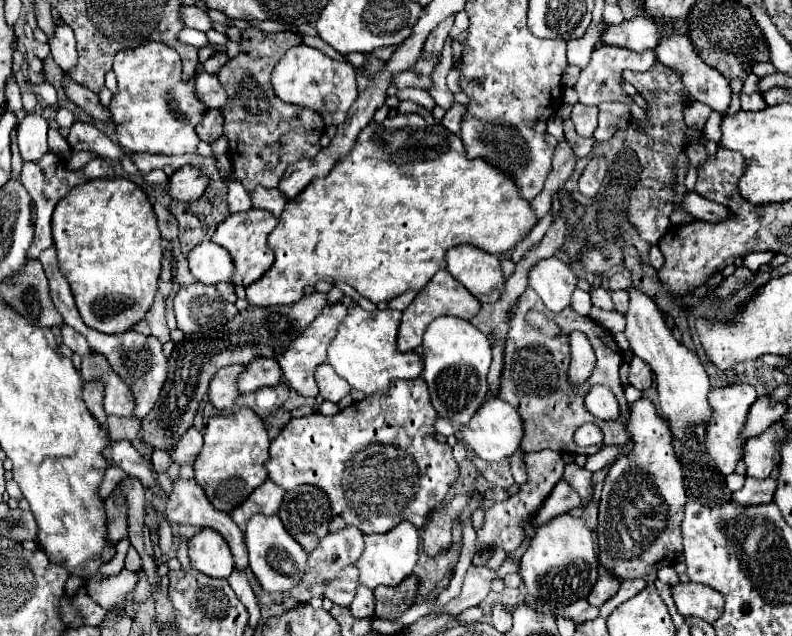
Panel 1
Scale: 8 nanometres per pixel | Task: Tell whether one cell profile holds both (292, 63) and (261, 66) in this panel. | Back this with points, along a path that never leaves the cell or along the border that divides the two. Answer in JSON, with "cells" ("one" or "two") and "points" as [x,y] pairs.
{"cells":"two","points":[[303,42],[292,47],[285,54],[285,57],[282,57],[276,63],[271,74],[271,84],[275,96],[280,101],[289,104]]}

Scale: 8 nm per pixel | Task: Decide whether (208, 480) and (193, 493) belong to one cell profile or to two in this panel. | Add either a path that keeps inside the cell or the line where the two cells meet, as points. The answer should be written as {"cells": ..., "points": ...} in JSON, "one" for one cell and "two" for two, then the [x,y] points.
{"cells":"two","points":[[195,479],[196,483],[204,489],[204,493],[210,500],[210,503],[216,509],[230,514]]}

